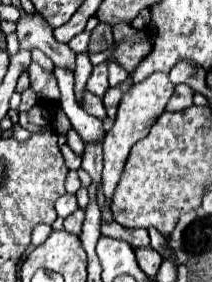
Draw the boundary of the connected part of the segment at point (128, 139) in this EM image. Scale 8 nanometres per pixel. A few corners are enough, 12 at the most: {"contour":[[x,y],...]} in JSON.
{"contour":[[155,72],[123,96],[103,140],[103,222],[129,152],[165,112],[173,82]]}

